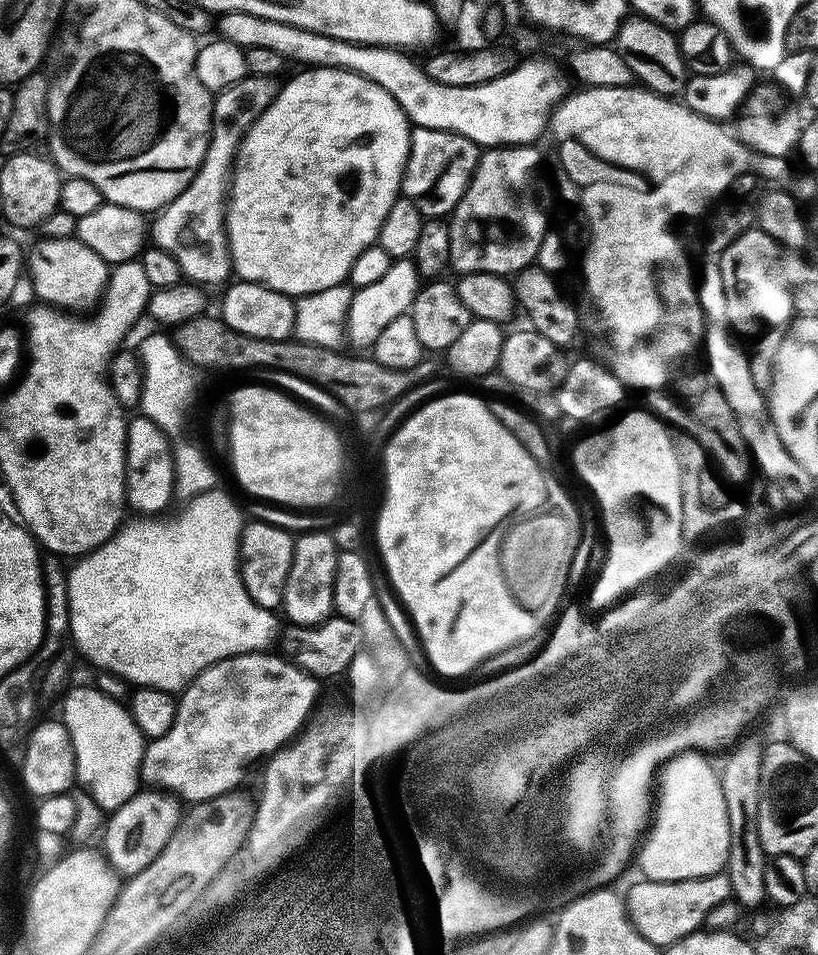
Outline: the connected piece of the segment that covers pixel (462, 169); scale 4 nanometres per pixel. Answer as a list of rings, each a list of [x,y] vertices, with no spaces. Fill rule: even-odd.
[[[413,127],[411,134],[412,145],[408,147],[408,164],[404,167],[403,195],[408,198],[421,198],[420,196],[430,195],[436,188],[441,210],[444,214],[451,213],[476,173],[476,164],[482,155],[481,149],[473,140],[456,132]]]

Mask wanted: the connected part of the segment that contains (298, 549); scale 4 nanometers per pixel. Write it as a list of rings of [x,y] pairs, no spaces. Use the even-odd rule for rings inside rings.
[[[327,531],[308,532],[297,539],[292,546],[292,565],[284,587],[285,612],[296,626],[315,626],[323,624],[333,615],[334,574],[336,573],[336,541]]]

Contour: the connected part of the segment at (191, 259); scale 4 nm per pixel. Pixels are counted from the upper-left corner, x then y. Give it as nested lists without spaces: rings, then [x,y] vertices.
[[[249,74],[215,97],[212,105],[212,140],[208,144],[208,153],[204,156],[204,165],[196,171],[196,176],[189,182],[187,190],[178,194],[178,198],[174,198],[171,204],[155,217],[155,247],[174,254],[181,273],[191,283],[201,286],[220,283],[223,285],[229,279],[228,272],[230,276],[233,271],[224,226],[226,185],[230,180],[236,149],[240,147],[240,141],[248,127],[272,105],[272,99],[278,91],[276,83],[271,76]]]

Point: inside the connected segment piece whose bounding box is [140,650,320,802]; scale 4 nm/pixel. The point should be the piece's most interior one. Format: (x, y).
(248, 706)

